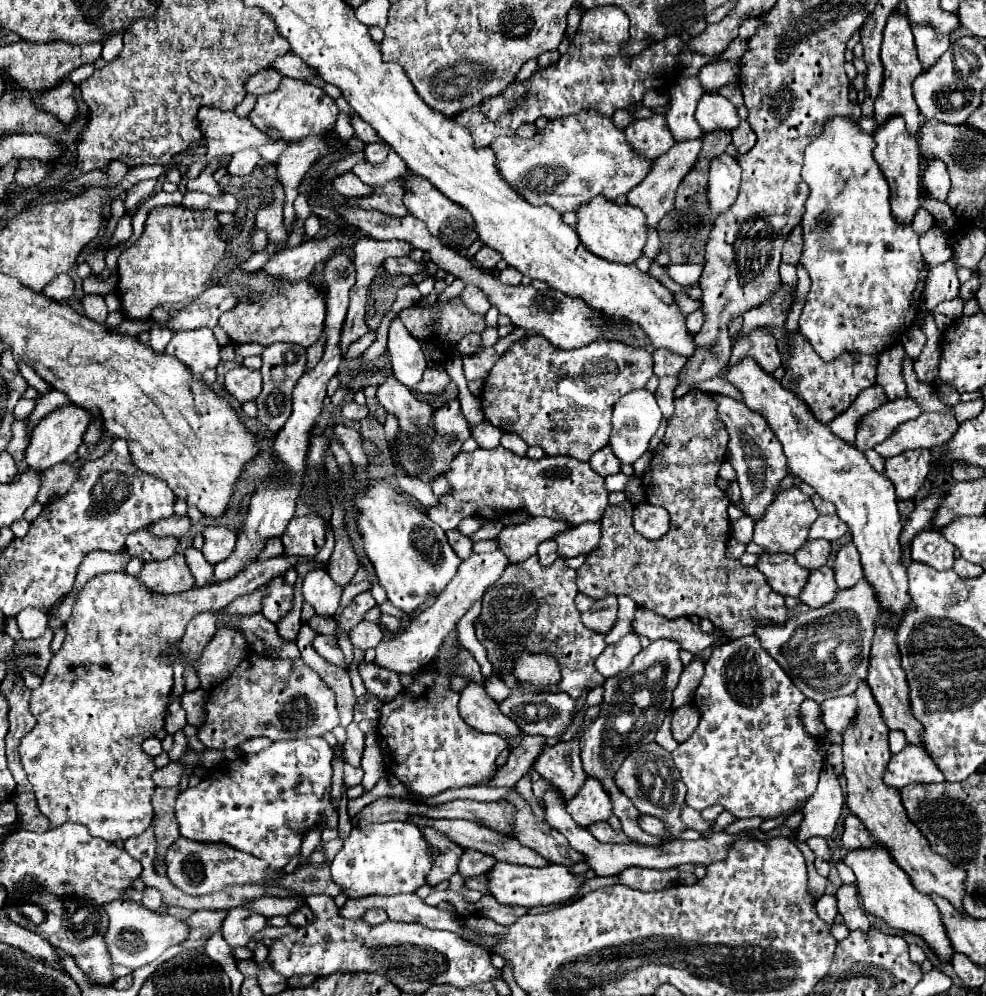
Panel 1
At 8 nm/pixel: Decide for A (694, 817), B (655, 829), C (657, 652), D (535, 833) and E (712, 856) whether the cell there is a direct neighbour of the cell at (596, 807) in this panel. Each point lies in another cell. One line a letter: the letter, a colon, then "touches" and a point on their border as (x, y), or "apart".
A: apart
B: apart
C: touches (603, 789)
D: apart
E: touches (571, 817)

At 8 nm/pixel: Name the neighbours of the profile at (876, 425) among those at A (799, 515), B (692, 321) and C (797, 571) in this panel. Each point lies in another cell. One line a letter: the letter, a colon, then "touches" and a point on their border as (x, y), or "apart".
A: apart
B: apart
C: apart

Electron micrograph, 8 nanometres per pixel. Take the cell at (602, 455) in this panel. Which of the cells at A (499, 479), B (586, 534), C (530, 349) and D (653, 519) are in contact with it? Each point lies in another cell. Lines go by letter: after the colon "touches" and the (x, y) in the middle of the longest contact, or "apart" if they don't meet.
A: touches (595, 471)
B: apart
C: touches (597, 450)
D: apart

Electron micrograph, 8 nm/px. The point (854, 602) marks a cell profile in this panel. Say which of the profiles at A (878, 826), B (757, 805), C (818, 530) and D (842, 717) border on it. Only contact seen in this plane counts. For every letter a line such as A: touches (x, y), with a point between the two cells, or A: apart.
A: touches (858, 684)
B: touches (780, 666)
C: apart
D: touches (836, 697)

